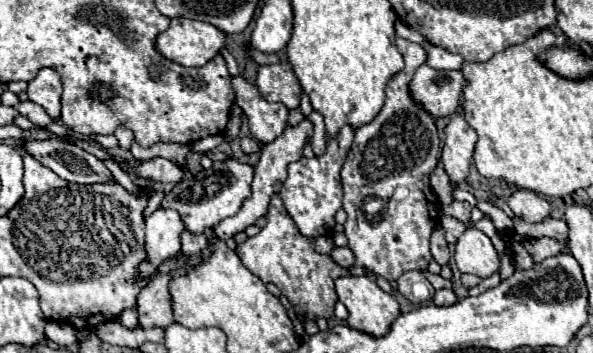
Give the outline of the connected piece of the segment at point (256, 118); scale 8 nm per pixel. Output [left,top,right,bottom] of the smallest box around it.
[232,76,288,144]

